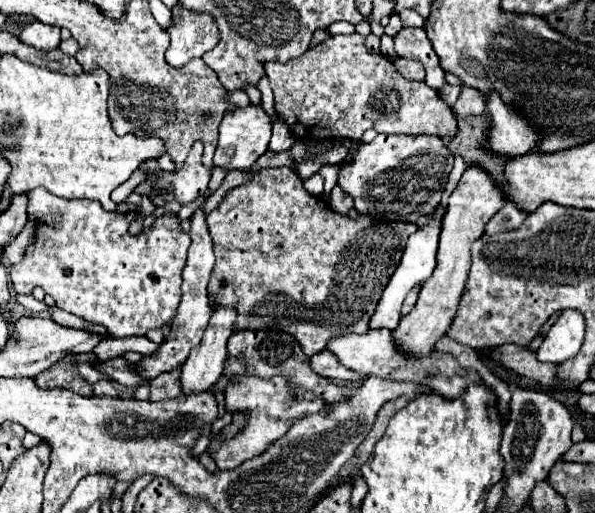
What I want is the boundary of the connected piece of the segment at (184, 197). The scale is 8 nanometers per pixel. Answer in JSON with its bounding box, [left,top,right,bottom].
[150,142,212,204]

